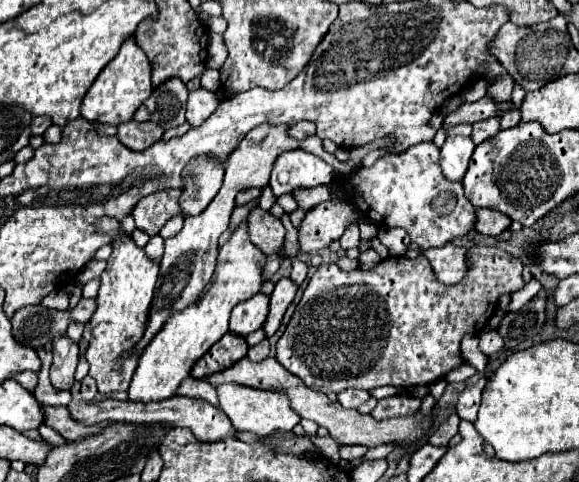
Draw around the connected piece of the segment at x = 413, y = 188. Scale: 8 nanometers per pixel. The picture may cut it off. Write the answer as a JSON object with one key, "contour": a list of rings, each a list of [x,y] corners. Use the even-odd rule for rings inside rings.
{"contour":[[[420,142],[406,152],[382,156],[374,166],[360,168],[348,178],[356,208],[378,226],[400,226],[422,250],[444,246],[474,228],[474,206],[466,200],[462,184],[448,182],[438,164],[440,148]],[[448,194],[448,196],[438,196]]]}

